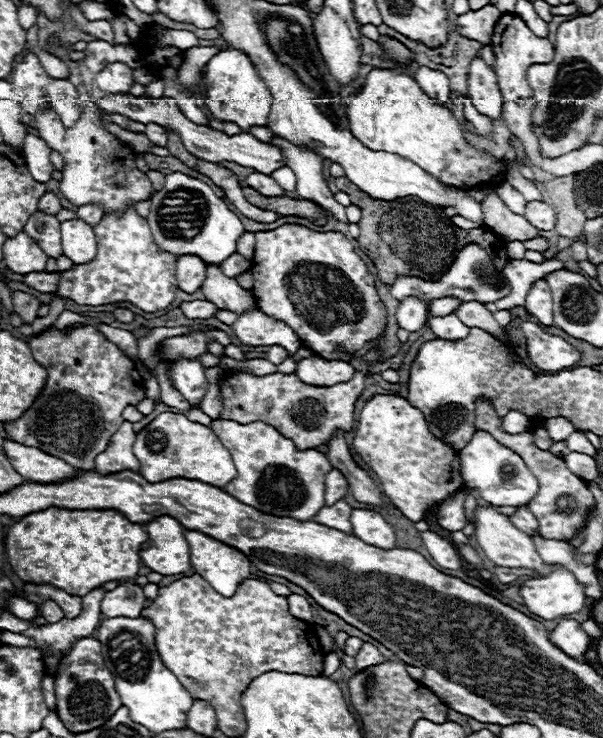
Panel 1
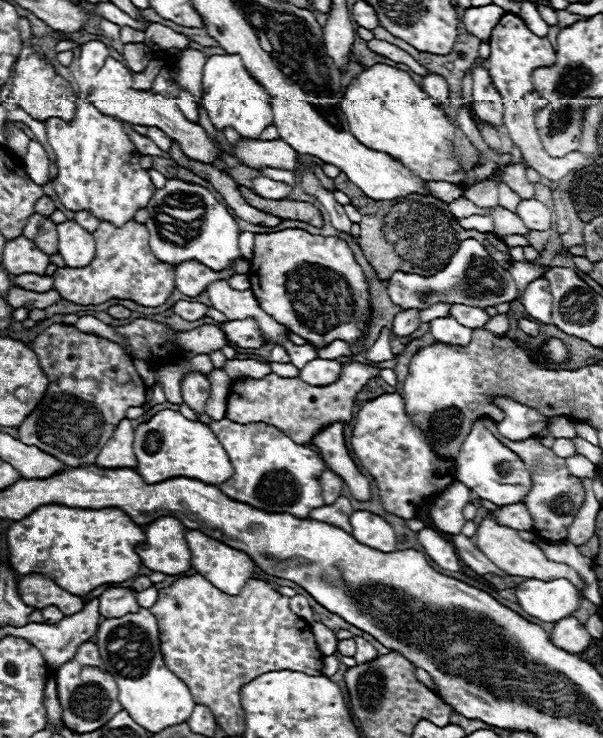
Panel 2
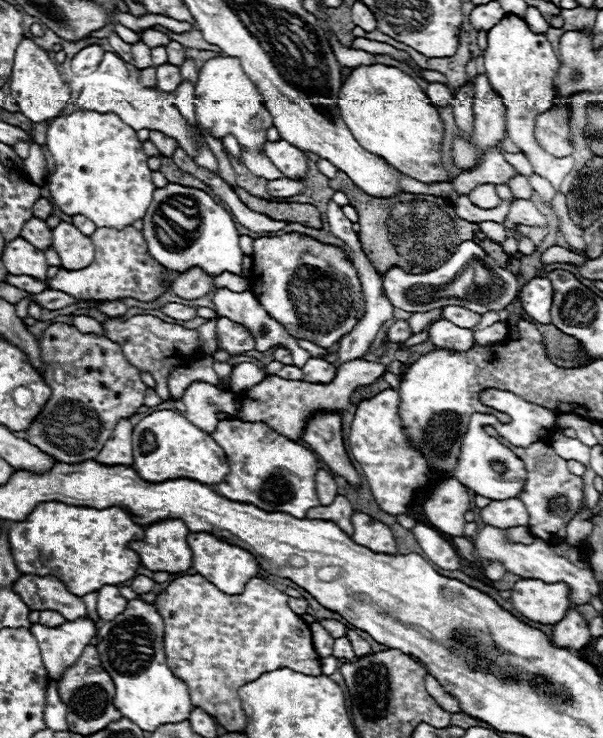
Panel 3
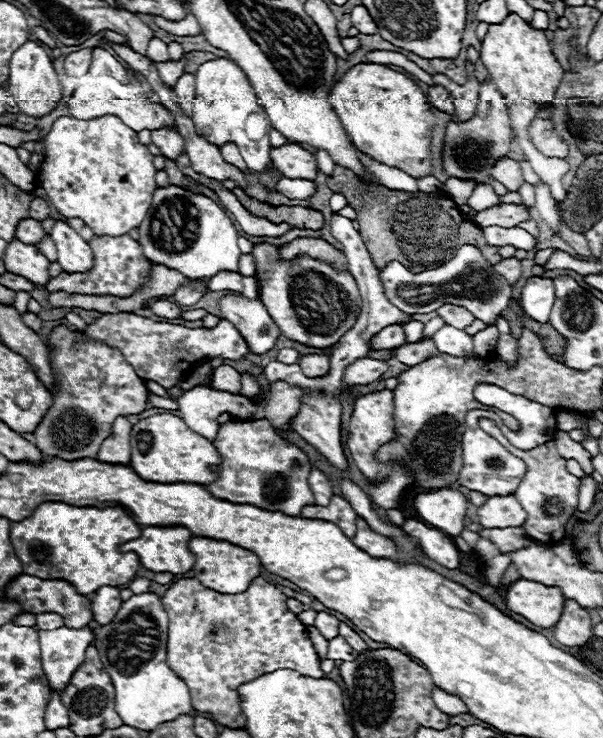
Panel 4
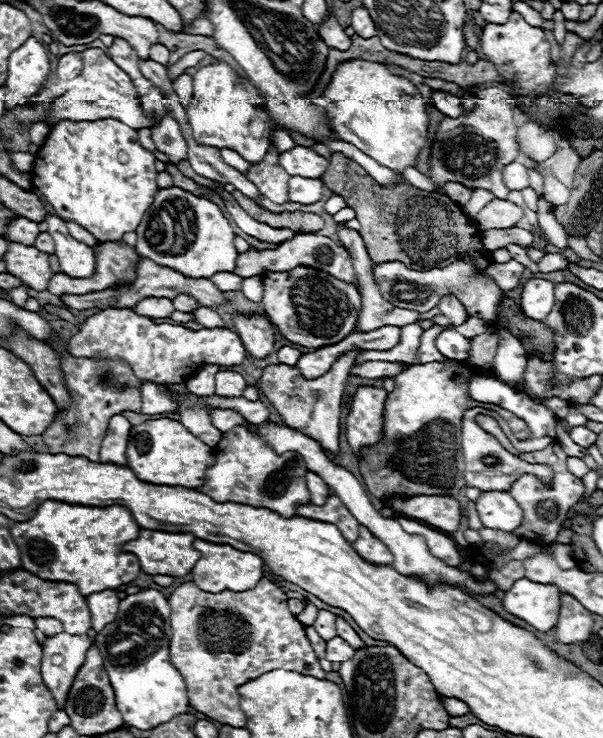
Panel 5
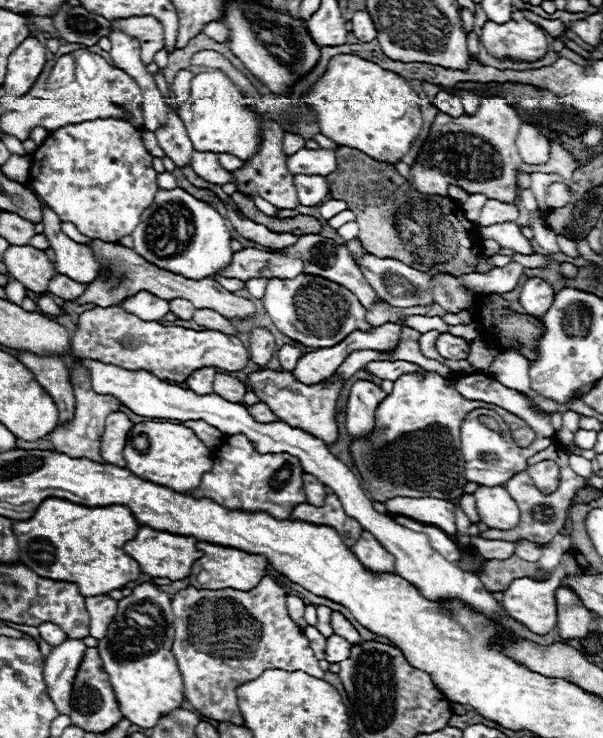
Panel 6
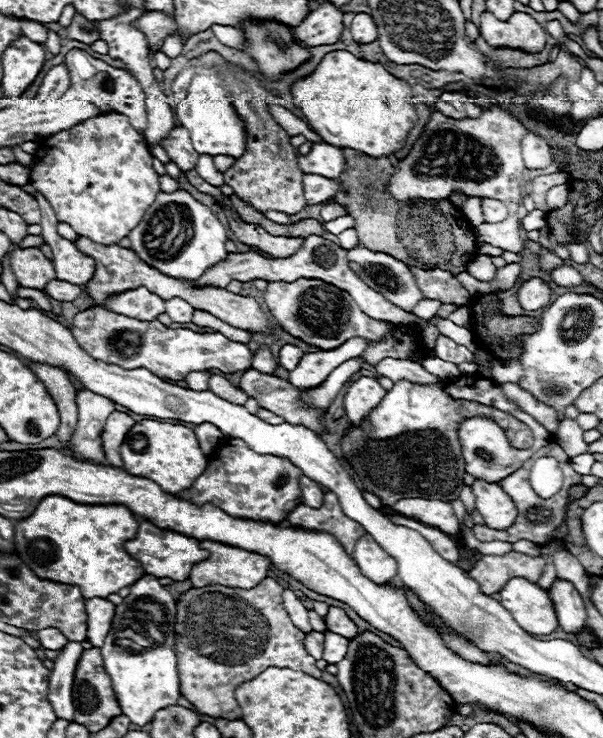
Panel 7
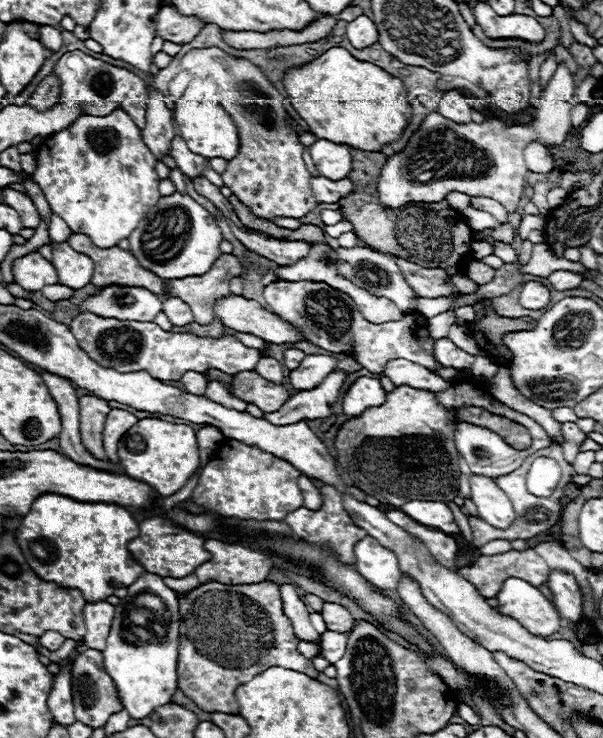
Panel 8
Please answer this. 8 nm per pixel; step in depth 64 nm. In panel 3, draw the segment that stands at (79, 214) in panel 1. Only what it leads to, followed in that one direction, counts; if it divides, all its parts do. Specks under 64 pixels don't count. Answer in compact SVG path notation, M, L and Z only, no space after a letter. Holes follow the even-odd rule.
M74 216L74 218L72 218L72 224L74 224L84 236L92 236L94 230L96 230L96 226L94 226L88 218L84 218L84 216Z

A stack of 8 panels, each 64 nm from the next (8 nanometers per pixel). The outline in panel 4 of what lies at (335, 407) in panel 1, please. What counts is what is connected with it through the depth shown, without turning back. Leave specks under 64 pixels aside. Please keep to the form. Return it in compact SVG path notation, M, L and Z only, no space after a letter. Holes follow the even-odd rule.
M360 358L354 364L350 364L344 372L344 384L342 390L346 390L352 384L370 384L388 370L388 362L374 360L374 358ZM278 382L274 384L274 388L270 390L268 394L268 404L258 404L258 412L254 416L254 420L260 420L260 418L268 418L270 424L276 428L276 430L282 430L282 432L292 432L292 426L290 426L290 418L298 412L300 408L300 388L294 388L294 386L288 386L284 382Z

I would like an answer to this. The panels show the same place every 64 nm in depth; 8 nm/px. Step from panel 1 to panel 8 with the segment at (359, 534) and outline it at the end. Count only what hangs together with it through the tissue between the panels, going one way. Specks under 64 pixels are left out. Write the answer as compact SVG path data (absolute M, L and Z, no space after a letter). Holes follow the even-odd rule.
M366 536L354 548L356 572L378 590L396 590L400 566L394 552L380 546L372 536Z

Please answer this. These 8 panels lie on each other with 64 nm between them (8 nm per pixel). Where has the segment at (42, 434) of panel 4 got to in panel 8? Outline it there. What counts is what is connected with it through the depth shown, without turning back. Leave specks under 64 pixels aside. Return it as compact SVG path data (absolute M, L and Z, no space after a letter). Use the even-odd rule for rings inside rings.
M82 396L78 404L80 404L82 442L92 456L96 456L98 460L104 460L106 452L102 446L102 430L104 430L104 422L110 412L110 406L106 400L96 396Z

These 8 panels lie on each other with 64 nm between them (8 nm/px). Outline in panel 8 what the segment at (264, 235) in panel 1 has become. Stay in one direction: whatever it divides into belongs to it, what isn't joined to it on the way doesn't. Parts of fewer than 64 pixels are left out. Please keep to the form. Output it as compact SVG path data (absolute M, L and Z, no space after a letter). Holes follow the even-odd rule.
M308 280L272 282L264 288L264 298L270 304L272 312L302 328L304 334L314 340L314 346L320 346L332 354L352 354L352 358L362 364L368 372L382 374L390 360L399 358L424 364L424 368L432 370L440 366L434 358L434 340L430 338L428 322L418 312L408 312L402 316L402 320L372 324L360 314L358 306L348 294L334 290L324 282Z

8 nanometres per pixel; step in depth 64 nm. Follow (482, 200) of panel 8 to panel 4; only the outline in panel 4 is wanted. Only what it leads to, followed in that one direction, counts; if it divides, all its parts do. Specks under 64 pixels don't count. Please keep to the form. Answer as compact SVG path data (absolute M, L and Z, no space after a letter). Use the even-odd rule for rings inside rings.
M496 204L492 208L486 208L474 216L474 222L480 228L486 226L502 226L502 228L512 228L518 226L522 220L528 220L528 212L524 206L518 204Z

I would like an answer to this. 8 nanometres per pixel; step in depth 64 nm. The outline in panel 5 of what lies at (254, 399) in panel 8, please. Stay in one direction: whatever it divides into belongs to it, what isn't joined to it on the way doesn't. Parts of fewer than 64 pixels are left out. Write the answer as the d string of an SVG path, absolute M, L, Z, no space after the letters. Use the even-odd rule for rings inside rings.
M350 350L350 352L342 354L340 360L336 360L336 364L332 364L330 372L320 376L318 380L304 380L296 366L290 368L286 364L276 364L276 366L264 368L260 382L258 382L262 394L268 398L268 402L278 412L282 422L288 424L290 428L296 428L298 432L304 432L306 436L312 436L320 444L324 444L326 452L334 452L334 454L338 452L340 400L342 400L346 378L350 376L352 356L356 356L356 352L362 352L362 350Z

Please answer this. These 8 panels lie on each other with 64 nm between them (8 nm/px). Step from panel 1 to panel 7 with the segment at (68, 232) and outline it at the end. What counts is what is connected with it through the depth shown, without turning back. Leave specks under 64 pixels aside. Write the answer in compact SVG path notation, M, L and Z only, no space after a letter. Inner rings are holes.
M34 192L32 194L38 202L38 208L40 208L40 214L42 214L42 236L44 236L44 242L52 248L52 262L54 262L54 268L56 268L56 276L64 282L70 282L70 284L76 284L76 286L86 286L92 276L94 276L94 260L86 254L82 254L80 250L76 250L76 246L66 240L66 238L60 238L56 234L56 224L58 224L58 218L56 214L52 212L52 206L46 202L46 198L40 194L40 192Z

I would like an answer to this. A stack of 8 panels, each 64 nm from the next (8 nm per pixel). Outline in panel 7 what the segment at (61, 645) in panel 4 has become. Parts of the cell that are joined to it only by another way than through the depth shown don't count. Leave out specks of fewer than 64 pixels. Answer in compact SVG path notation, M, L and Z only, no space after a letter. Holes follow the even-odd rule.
M68 642L64 646L64 652L54 662L54 670L50 674L50 688L48 688L48 702L56 714L56 718L74 720L74 704L72 704L72 684L74 684L74 672L76 664L82 654L80 642Z

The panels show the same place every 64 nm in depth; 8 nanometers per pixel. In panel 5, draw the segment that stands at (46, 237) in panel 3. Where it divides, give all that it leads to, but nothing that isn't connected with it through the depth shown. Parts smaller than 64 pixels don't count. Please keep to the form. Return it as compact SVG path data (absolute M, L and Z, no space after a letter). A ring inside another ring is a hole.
M18 216L18 218L12 218L12 220L6 224L4 238L6 238L8 242L34 244L34 240L36 240L38 234L40 234L40 230L38 230L38 224L36 224L36 222Z

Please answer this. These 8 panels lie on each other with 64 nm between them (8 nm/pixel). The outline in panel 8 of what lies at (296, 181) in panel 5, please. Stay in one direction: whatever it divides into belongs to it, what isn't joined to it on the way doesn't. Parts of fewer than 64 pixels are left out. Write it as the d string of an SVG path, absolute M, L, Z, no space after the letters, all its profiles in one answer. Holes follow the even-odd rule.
M312 176L312 190L320 202L338 202L340 198L348 196L354 190L354 182L350 178L330 180L330 178L314 178Z

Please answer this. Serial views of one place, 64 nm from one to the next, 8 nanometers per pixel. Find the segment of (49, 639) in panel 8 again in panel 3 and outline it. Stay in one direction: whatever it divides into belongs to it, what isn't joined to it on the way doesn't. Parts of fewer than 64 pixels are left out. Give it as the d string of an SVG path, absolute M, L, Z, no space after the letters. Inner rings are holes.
M52 610L40 612L40 620L38 620L38 624L48 626L48 628L56 628L56 626L60 626L60 624L64 624L64 622L66 622L66 620L64 620L58 612L52 612Z

